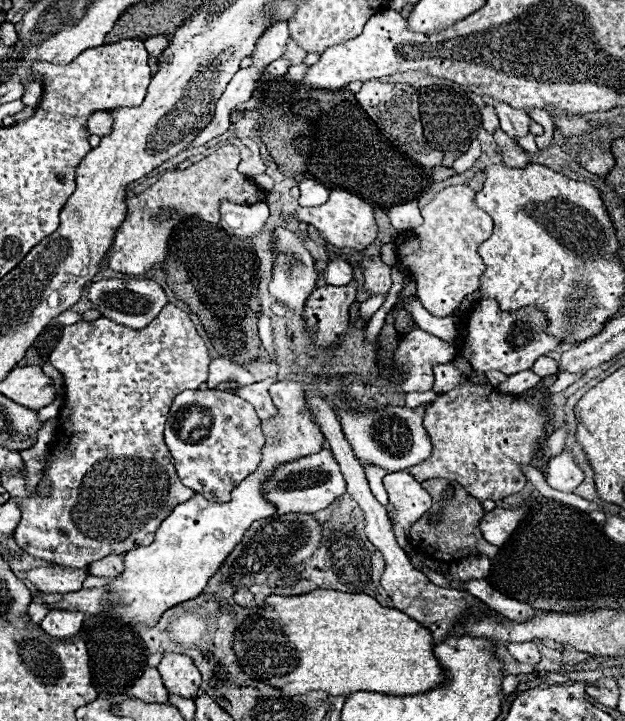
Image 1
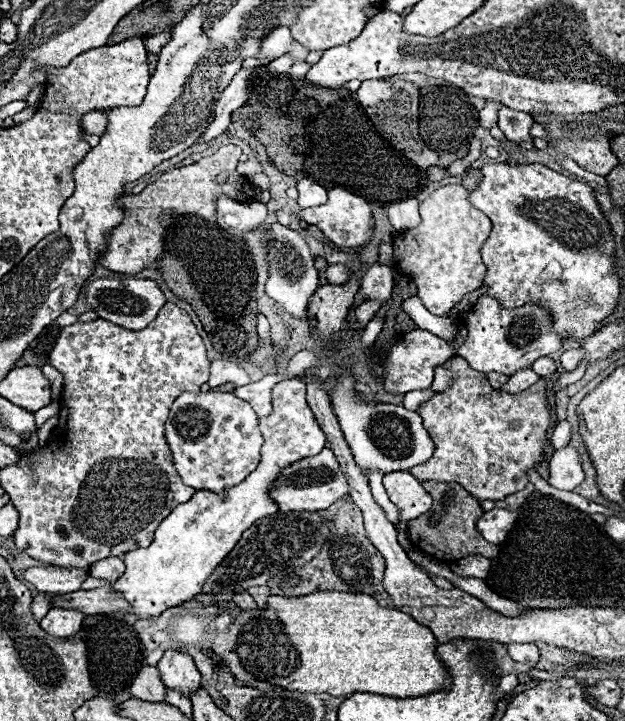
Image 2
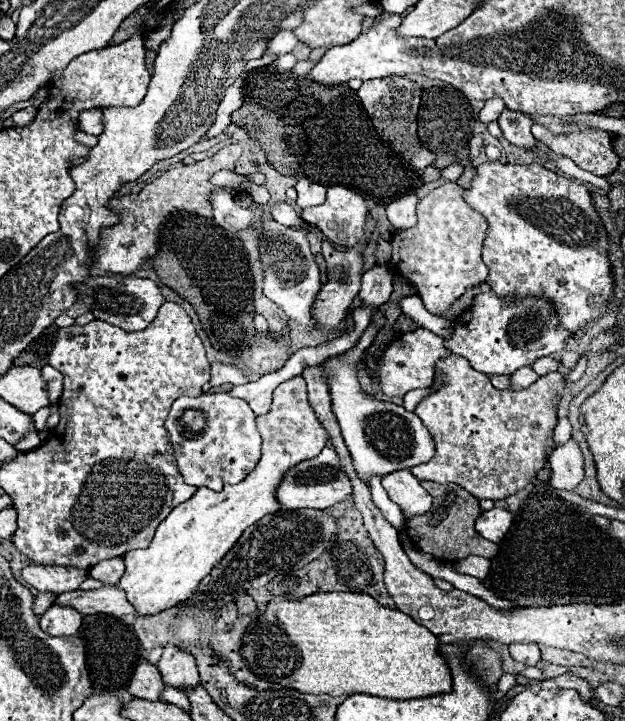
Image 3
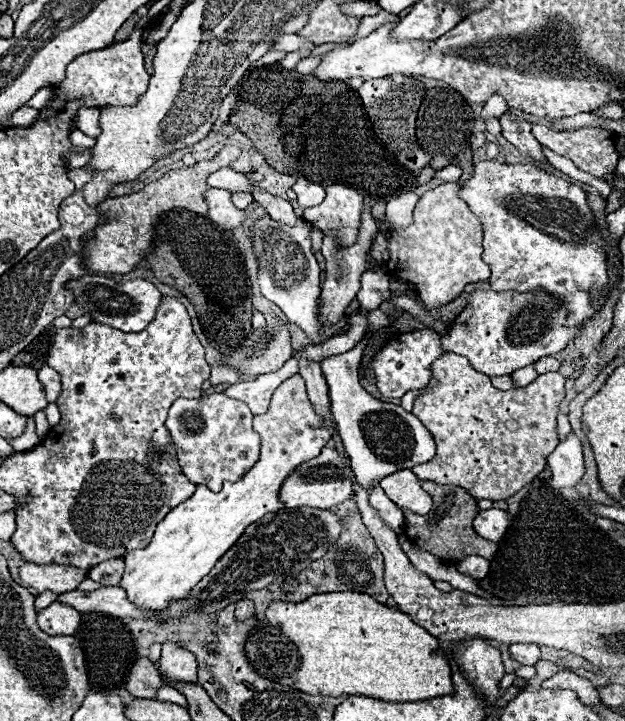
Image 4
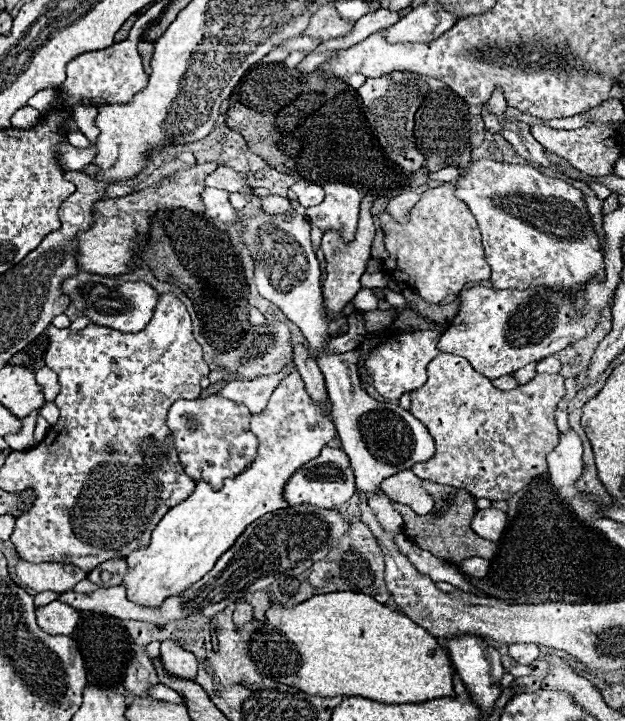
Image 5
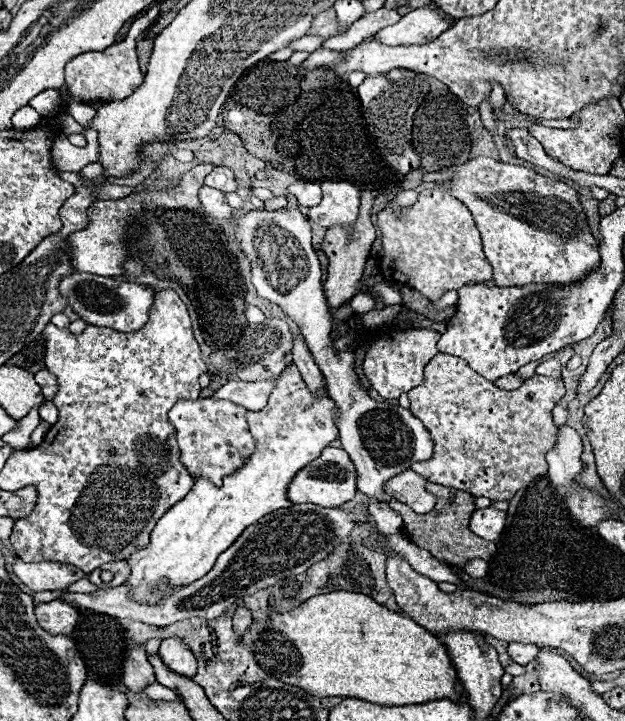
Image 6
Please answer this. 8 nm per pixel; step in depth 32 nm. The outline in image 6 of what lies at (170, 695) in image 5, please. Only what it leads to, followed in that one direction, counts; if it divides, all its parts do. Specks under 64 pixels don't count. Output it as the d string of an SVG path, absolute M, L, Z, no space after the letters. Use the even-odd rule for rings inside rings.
M158 682L148 684L142 692L144 692L148 698L152 698L152 700L178 700L178 696L176 696L172 690L168 690L166 686L160 686Z

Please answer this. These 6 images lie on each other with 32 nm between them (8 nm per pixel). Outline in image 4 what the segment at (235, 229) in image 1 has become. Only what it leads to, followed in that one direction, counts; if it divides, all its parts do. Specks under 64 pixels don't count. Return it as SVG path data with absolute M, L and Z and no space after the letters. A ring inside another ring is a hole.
M208 188L206 204L208 204L208 218L214 220L216 224L222 224L226 230L240 228L248 220L248 214L244 210L232 206L228 190Z

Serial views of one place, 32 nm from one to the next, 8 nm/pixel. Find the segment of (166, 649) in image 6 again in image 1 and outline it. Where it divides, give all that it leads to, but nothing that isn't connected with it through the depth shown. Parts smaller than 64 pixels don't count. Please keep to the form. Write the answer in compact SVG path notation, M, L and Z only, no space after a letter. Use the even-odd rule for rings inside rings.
M164 654L162 662L158 664L158 672L162 674L164 686L174 694L192 698L200 690L200 672L186 654Z

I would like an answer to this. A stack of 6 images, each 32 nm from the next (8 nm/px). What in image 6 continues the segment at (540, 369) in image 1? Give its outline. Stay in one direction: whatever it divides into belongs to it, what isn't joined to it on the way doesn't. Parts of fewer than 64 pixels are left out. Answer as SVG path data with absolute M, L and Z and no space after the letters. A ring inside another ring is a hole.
M552 358L552 360L546 360L546 362L542 362L538 368L536 368L536 374L542 374L542 376L552 376L552 378L562 378L562 366L560 366L560 362L556 360L556 358Z

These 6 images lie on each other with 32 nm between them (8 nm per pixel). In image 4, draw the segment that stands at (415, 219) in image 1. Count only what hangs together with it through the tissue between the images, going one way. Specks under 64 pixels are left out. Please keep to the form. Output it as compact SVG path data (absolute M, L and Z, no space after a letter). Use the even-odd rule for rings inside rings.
M410 190L402 192L400 196L396 196L388 202L386 216L396 226L408 226L408 224L412 224L412 212L414 212L414 206L418 200L420 200L418 194L410 192Z

